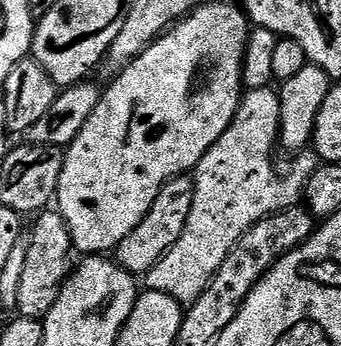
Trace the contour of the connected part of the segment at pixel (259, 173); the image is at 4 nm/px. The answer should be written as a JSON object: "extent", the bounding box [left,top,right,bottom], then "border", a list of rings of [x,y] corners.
{"extent":[142,87,308,304],"border":[[[271,87],[248,90],[241,97],[238,112],[230,128],[226,128],[226,132],[218,136],[216,143],[196,166],[190,217],[186,219],[186,228],[182,228],[178,244],[174,244],[174,248],[170,248],[170,252],[166,252],[166,256],[162,256],[162,260],[158,260],[158,264],[154,264],[154,268],[150,268],[150,272],[143,275],[142,282],[147,289],[166,292],[166,296],[174,296],[174,300],[182,304],[196,302],[218,272],[218,268],[222,268],[222,262],[226,260],[234,244],[238,244],[238,240],[242,240],[242,236],[246,236],[246,232],[250,232],[254,224],[266,220],[271,214],[280,214],[283,210],[301,205],[304,190],[308,187],[308,174],[302,172],[279,178],[276,175],[276,166],[272,163],[272,153],[278,150],[280,141],[280,116],[279,93]]]}

